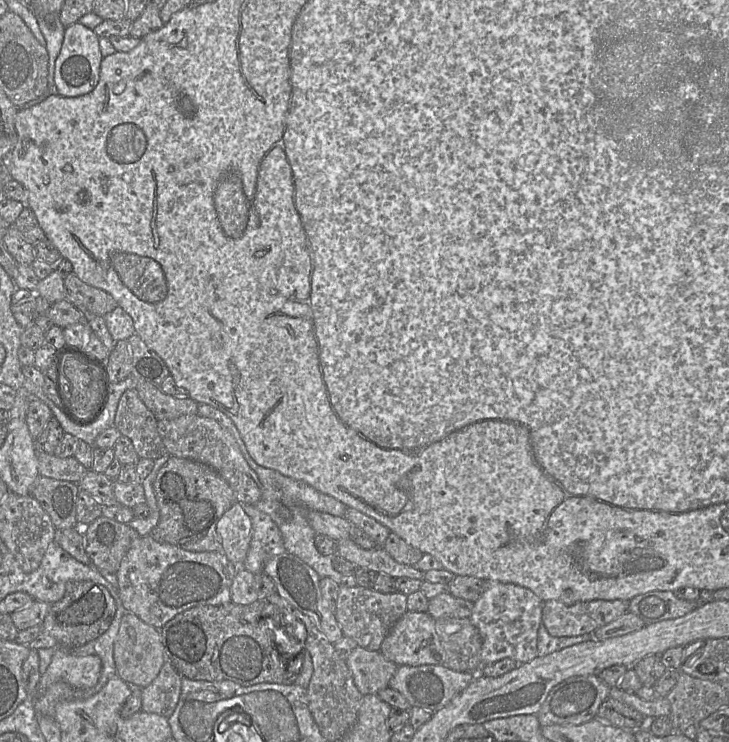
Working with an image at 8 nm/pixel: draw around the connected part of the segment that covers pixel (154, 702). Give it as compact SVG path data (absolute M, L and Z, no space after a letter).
M165 661L157 677L141 689L141 708L166 718L171 716L181 693L181 678L174 666Z

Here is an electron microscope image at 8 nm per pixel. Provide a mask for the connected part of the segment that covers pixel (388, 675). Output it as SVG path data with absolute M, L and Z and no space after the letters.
M359 646L345 662L363 696L377 694L387 688L398 668L398 665L387 660L380 651L369 651Z

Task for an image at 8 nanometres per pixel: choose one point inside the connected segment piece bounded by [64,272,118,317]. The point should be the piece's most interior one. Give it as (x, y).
(88, 299)

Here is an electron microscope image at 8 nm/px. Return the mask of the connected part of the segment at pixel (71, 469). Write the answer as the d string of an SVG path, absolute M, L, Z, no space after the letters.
M37 451L38 471L41 476L78 483L87 469L74 457L59 458Z

